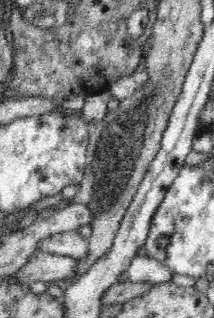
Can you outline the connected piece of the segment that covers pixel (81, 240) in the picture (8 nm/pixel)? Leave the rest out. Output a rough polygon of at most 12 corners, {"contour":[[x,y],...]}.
{"contour":[[77,231],[46,238],[36,251],[83,259],[89,240]]}

